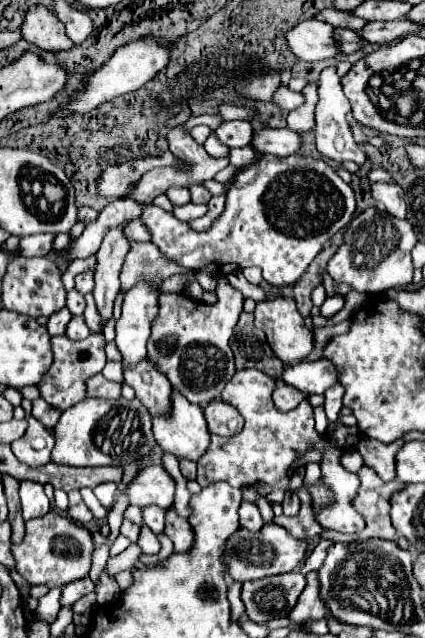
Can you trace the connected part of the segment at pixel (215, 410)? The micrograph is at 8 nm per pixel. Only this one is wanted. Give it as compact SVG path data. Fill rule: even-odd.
M213 400L205 406L205 420L211 434L217 436L233 436L243 428L241 414L227 402Z

